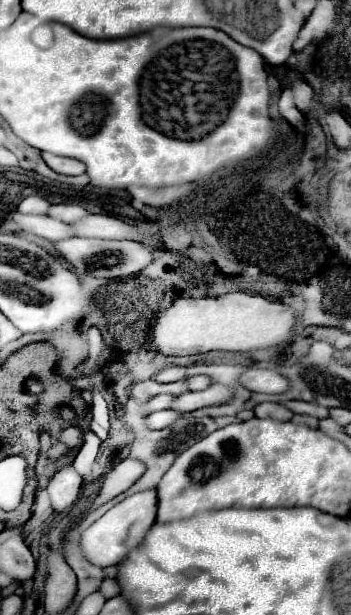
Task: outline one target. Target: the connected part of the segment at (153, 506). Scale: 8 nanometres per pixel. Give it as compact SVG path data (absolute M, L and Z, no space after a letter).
M155 490L137 492L129 498L125 498L123 502L119 502L109 512L105 512L97 522L93 522L81 534L81 552L83 552L83 556L99 568L119 564L129 550L137 548L143 542L143 536L147 534L149 526L153 526L155 516L157 516L157 492Z

